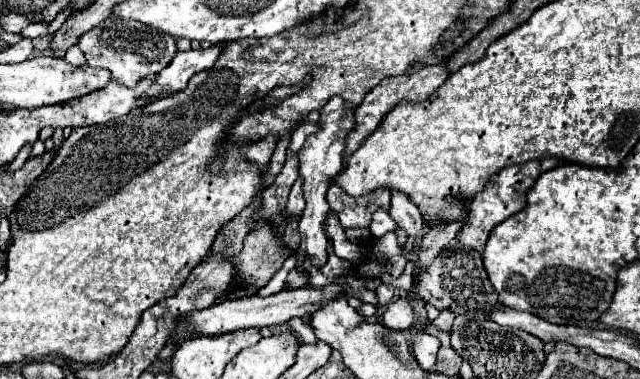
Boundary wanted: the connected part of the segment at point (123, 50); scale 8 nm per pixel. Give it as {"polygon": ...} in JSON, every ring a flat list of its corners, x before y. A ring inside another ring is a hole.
{"polygon":[[107,18,85,32,79,38,79,48,83,50,89,66,109,70,111,78,127,88,135,88,139,80,159,74,159,70,163,70,163,66,169,66,169,62,177,54,175,38,171,34,149,28,135,20,121,18]]}

